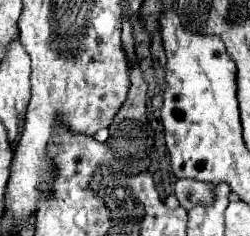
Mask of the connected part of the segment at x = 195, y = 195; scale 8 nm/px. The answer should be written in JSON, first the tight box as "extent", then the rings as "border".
{"extent":[174,179,214,211],"border":[[[178,179],[174,185],[176,199],[180,205],[190,211],[194,205],[212,205],[214,203],[214,183],[204,183],[204,181],[194,181],[194,179]]]}

